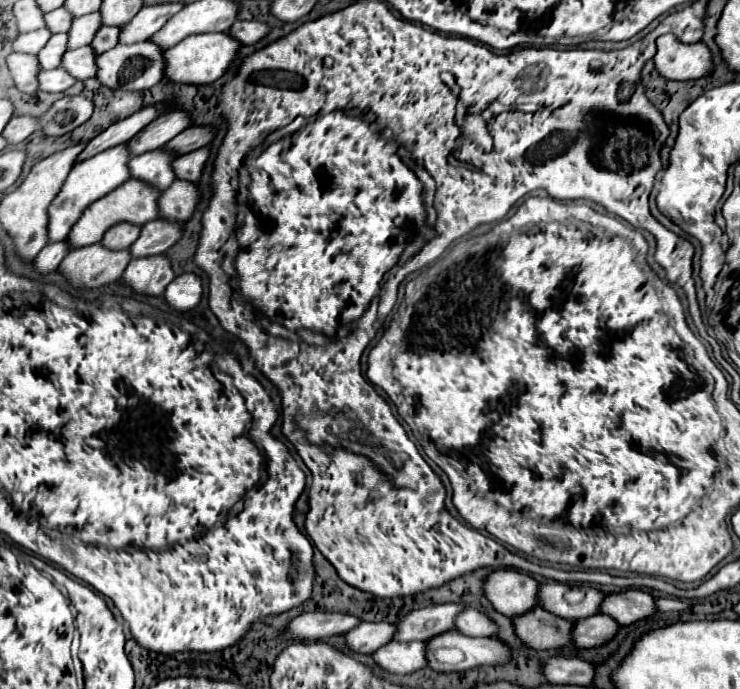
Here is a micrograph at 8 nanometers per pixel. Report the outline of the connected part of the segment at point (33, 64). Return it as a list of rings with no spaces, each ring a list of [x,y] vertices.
[[[10,53],[6,57],[6,67],[8,67],[12,83],[18,91],[22,91],[22,93],[34,93],[36,91],[36,87],[38,87],[36,75],[40,71],[36,55]]]

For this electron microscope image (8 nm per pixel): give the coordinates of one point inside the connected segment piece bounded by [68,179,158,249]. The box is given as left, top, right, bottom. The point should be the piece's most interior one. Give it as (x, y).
(132, 203)

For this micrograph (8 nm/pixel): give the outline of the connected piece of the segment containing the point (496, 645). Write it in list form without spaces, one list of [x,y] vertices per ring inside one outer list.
[[[444,631],[432,639],[426,641],[426,663],[432,671],[438,673],[450,673],[450,671],[468,671],[480,665],[496,665],[510,659],[510,649],[492,637],[468,637],[460,631]]]

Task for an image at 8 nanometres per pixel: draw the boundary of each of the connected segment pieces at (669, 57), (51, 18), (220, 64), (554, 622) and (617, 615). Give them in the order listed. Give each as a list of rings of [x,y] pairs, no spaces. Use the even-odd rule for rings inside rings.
[[[662,35],[656,39],[656,49],[654,67],[666,79],[698,79],[712,69],[710,49],[702,47],[702,43],[686,45],[672,35]]]
[[[54,9],[52,13],[44,15],[44,21],[46,21],[46,29],[50,33],[66,33],[70,29],[72,15],[66,9]]]
[[[206,33],[206,35],[190,35],[182,39],[182,43],[170,47],[164,53],[164,79],[176,85],[206,85],[214,83],[230,69],[240,43],[234,43],[226,33]]]
[[[538,607],[514,617],[512,625],[518,639],[532,649],[556,649],[570,645],[570,621],[558,619]]]
[[[638,589],[608,593],[600,603],[600,613],[612,617],[620,625],[630,625],[642,617],[652,615],[654,611],[656,611],[654,597]]]

